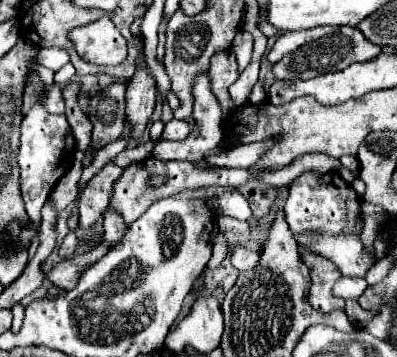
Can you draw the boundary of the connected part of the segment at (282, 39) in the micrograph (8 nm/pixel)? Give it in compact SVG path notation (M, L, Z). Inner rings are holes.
M320 26L316 28L302 30L302 32L282 32L276 40L276 44L272 46L272 50L268 52L268 62L274 66L282 56L290 54L292 50L300 48L302 44L322 38L326 35L333 34L339 30L338 26Z

